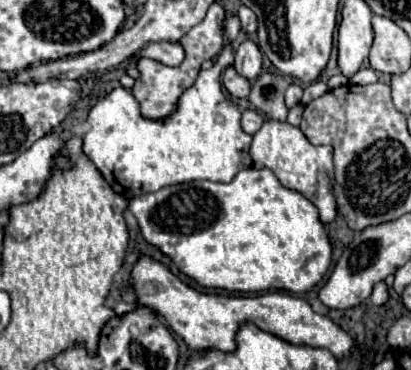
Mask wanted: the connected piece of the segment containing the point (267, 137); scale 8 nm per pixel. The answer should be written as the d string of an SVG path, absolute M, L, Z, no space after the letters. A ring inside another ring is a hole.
M269 119L263 127L253 135L251 143L253 167L263 169L269 167L275 177L287 189L297 189L305 195L317 209L323 223L331 223L337 215L335 197L333 197L333 147L331 145L313 145L303 135L299 127L289 125L287 121Z

